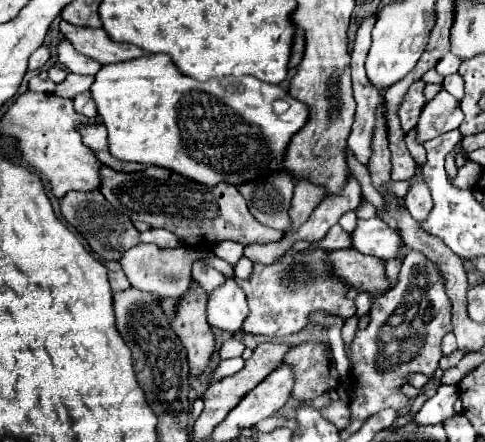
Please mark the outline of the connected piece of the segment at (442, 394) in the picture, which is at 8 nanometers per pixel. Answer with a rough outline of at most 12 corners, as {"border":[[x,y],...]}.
{"border":[[441,384],[413,418],[421,424],[445,422],[455,412],[457,386]]}

